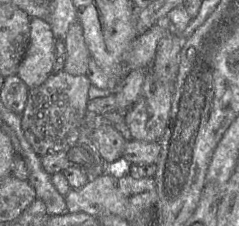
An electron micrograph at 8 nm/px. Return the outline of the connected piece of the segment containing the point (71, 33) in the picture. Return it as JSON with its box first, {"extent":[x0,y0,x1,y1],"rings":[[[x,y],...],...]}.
{"extent":[63,22,91,75],"rings":[[[79,22],[70,26],[64,44],[66,60],[63,70],[71,75],[86,75],[91,55],[84,40],[82,25]]]}

